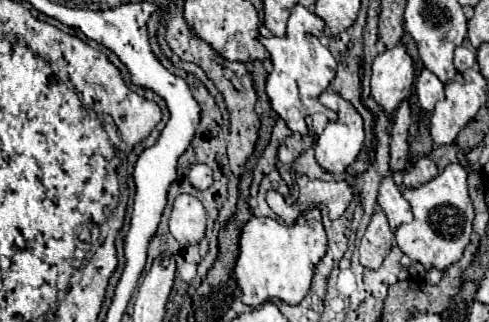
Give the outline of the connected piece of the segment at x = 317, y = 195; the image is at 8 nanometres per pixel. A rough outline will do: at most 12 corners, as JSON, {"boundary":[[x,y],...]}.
{"boundary":[[300,176],[300,212],[322,204],[340,218],[354,186]]}

